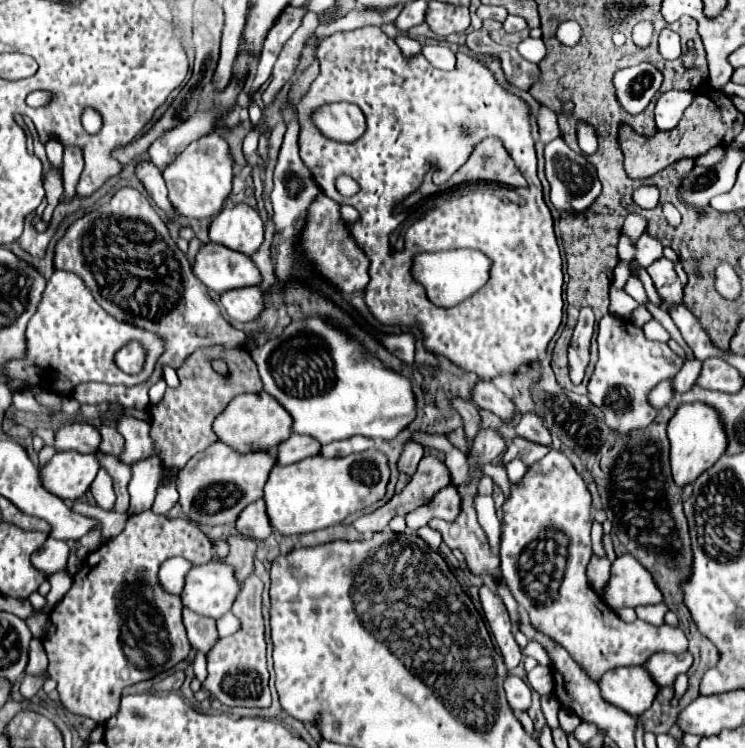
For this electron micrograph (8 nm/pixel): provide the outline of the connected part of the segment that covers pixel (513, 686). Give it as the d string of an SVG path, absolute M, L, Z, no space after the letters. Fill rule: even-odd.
M508 675L506 681L504 681L504 689L506 689L508 703L510 703L510 707L512 707L512 711L516 715L526 713L530 709L530 705L532 705L532 691L520 677Z

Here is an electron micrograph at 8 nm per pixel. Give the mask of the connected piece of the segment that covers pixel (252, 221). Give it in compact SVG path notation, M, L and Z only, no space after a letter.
M246 203L222 209L210 223L210 241L252 255L264 241L262 219Z

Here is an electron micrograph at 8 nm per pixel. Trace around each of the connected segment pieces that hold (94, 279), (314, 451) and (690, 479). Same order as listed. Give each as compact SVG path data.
M122 187L116 191L116 195L110 199L108 205L100 207L100 211L88 213L82 219L74 221L64 237L56 243L54 249L54 269L64 269L80 275L84 283L90 287L94 299L100 303L102 309L106 309L112 317L132 323L134 327L142 327L146 331L154 331L156 335L162 335L166 343L166 351L158 359L154 373L148 381L136 387L114 387L114 385L102 385L102 383L82 383L74 389L74 399L78 403L120 403L126 409L148 409L150 401L148 390L160 377L162 377L162 365L182 365L184 359L194 353L198 347L208 345L244 345L246 335L244 331L232 327L220 313L220 307L208 297L208 289L202 285L202 281L192 273L188 259L184 253L176 247L174 239L170 237L166 223L160 219L160 215L152 209L148 197L140 193L134 187Z
M290 435L284 443L276 447L276 459L278 465L290 465L306 457L318 455L318 451L320 451L320 443L316 439L308 435Z
M684 403L676 409L674 417L670 419L670 423L668 423L670 467L672 467L674 483L678 487L694 483L724 453L726 435L724 435L724 429L718 419L720 419L718 413L704 403Z

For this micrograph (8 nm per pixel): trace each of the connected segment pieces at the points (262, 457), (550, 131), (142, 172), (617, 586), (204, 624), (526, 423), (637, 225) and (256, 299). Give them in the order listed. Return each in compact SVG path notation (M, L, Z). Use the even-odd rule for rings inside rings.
M216 441L206 451L200 451L186 463L178 473L176 489L180 493L180 507L192 523L198 525L230 525L238 519L240 511L262 497L262 487L268 479L270 469L276 465L276 459L266 451L240 455L228 445Z
M540 105L540 109L538 109L538 127L540 127L540 139L544 145L560 135L560 129L556 123L556 113L544 105Z
M140 159L136 163L134 175L144 185L146 193L158 203L158 207L162 207L170 215L170 219L174 219L176 213L174 213L174 209L168 201L168 189L166 189L166 183L164 183L162 173L158 171L158 167L154 167L154 163L150 163L150 159Z
M622 555L612 563L610 583L606 587L606 603L612 609L656 605L662 601L664 597L650 571L646 571L632 555Z
M184 609L184 627L188 631L188 641L196 651L208 653L212 645L218 641L216 621L210 617L202 617L198 613Z
M522 413L522 419L516 425L516 433L518 433L518 437L524 437L524 439L530 439L536 443L544 443L544 445L552 443L550 431L546 429L542 415L538 415L538 413Z
M628 213L622 227L622 233L627 235L633 242L637 241L646 228L646 220L638 213Z
M240 287L226 291L220 295L220 303L224 305L228 317L240 323L252 321L264 309L264 299L258 287Z

